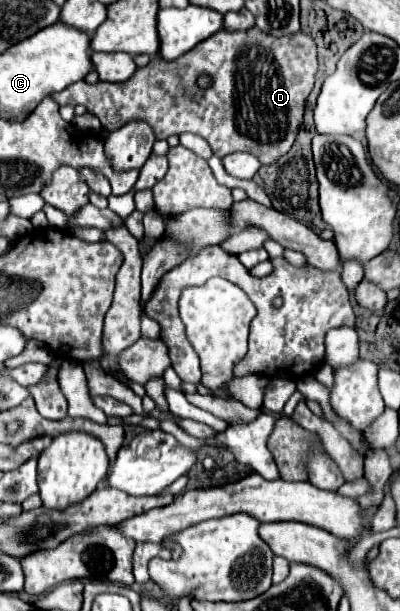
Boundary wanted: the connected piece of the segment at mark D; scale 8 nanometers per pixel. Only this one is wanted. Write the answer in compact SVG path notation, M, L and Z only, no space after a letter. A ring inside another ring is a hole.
M251 28L251 30L245 30L245 32L219 30L217 34L213 34L213 38L207 38L205 42L201 42L201 46L195 46L193 50L189 50L187 54L183 54L183 56L177 58L177 60L169 60L169 62L167 62L167 60L163 60L163 56L155 54L155 56L151 58L151 62L149 62L145 68L139 68L127 82L121 82L121 84L97 82L97 84L91 86L91 84L87 84L87 82L81 80L81 82L77 82L77 84L73 84L73 86L67 86L67 88L65 88L63 92L59 92L59 94L53 94L53 98L55 98L61 106L63 106L63 104L71 104L71 106L83 104L83 106L87 106L87 110L89 110L91 114L95 114L101 124L103 124L103 128L107 128L109 132L113 132L113 130L125 126L125 124L131 122L131 120L145 120L145 122L149 122L149 126L155 130L155 136L157 136L157 138L169 138L171 134L177 134L177 136L179 136L179 134L183 134L183 132L193 132L193 134L201 134L201 136L209 142L213 154L219 156L219 158L223 158L223 156L227 156L227 154L231 154L231 152L241 150L241 152L249 152L249 154L257 156L257 158L261 160L261 164L271 164L271 162L275 162L279 156L287 154L287 152L291 150L293 142L295 142L297 130L299 130L299 126L301 126L301 122L303 122L303 112L305 112L307 96L311 94L313 84L315 84L315 74L317 74L317 48L315 48L315 42L313 42L307 34L303 34L303 32L297 32L297 34L287 36L287 38L269 38L269 34L263 34L263 32L257 30L257 28ZM199 76L209 76L209 78L211 78L211 84L209 84L207 88L201 88L201 86L197 84Z

